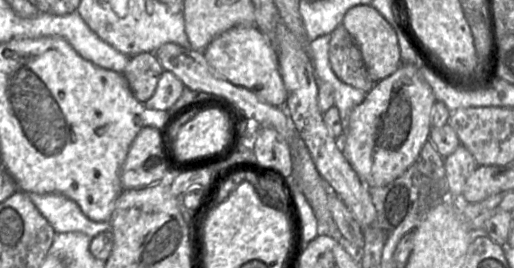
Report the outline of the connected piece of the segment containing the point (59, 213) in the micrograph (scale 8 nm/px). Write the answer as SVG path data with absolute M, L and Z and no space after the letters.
M28 193L28 197L55 233L81 232L93 238L102 232L111 231L109 221L90 220L76 202L62 194Z

